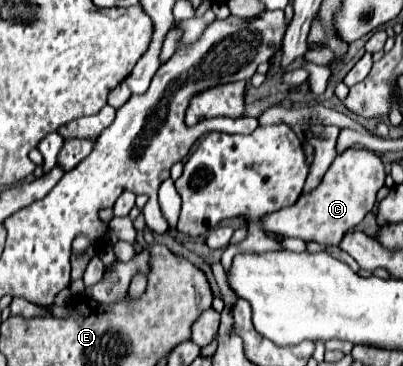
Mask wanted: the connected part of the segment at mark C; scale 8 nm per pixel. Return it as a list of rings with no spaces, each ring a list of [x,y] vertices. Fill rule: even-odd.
[[[349,148],[333,160],[321,184],[313,192],[303,194],[293,206],[265,214],[259,218],[259,226],[265,232],[279,232],[289,238],[313,240],[319,244],[339,244],[343,234],[357,226],[365,214],[373,210],[375,196],[385,184],[386,175],[383,162],[375,152],[365,148]]]

